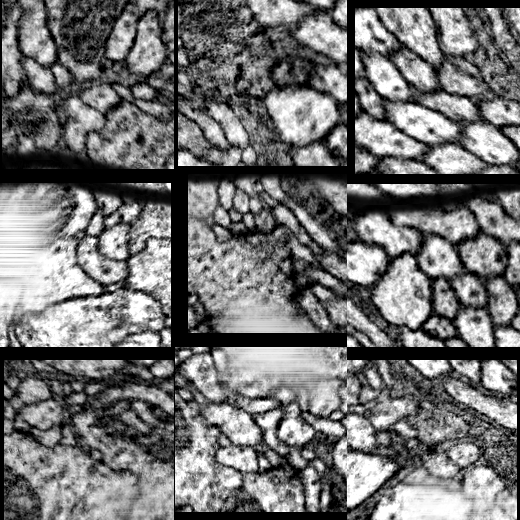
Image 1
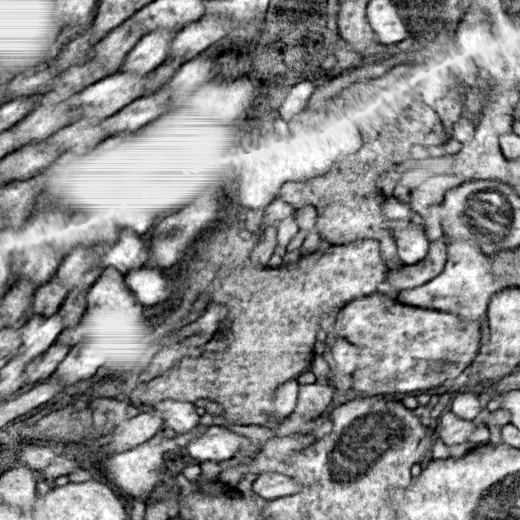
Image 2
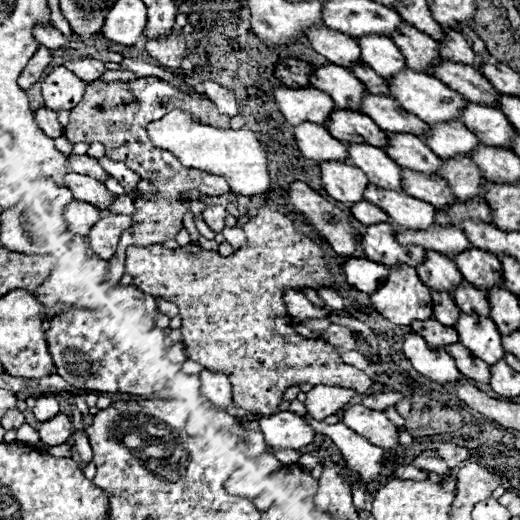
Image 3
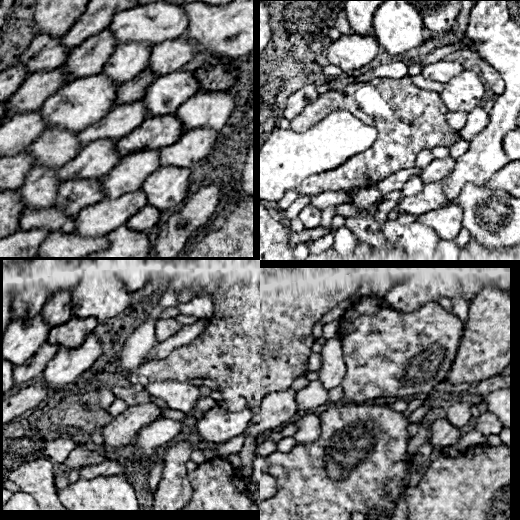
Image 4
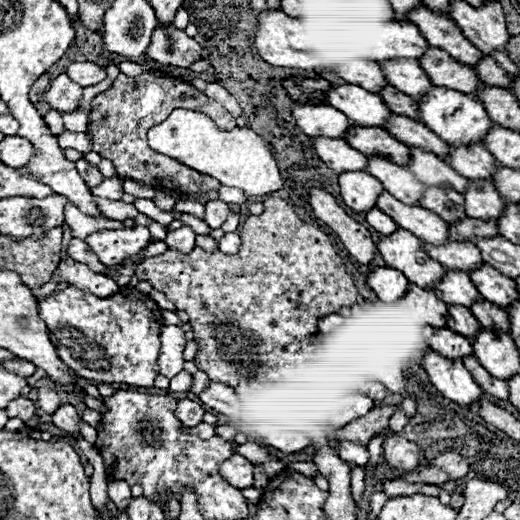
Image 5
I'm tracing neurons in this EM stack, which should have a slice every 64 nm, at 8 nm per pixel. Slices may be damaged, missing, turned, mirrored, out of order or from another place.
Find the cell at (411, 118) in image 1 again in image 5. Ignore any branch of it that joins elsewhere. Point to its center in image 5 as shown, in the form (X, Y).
(460, 121)

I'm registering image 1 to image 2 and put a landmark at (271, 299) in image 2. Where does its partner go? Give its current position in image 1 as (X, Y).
(251, 263)

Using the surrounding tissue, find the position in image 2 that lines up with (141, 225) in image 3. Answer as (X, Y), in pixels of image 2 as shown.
(371, 228)

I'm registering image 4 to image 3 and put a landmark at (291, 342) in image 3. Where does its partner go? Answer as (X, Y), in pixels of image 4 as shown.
(216, 338)

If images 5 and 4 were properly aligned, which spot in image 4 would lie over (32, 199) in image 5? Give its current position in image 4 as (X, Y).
(494, 194)

